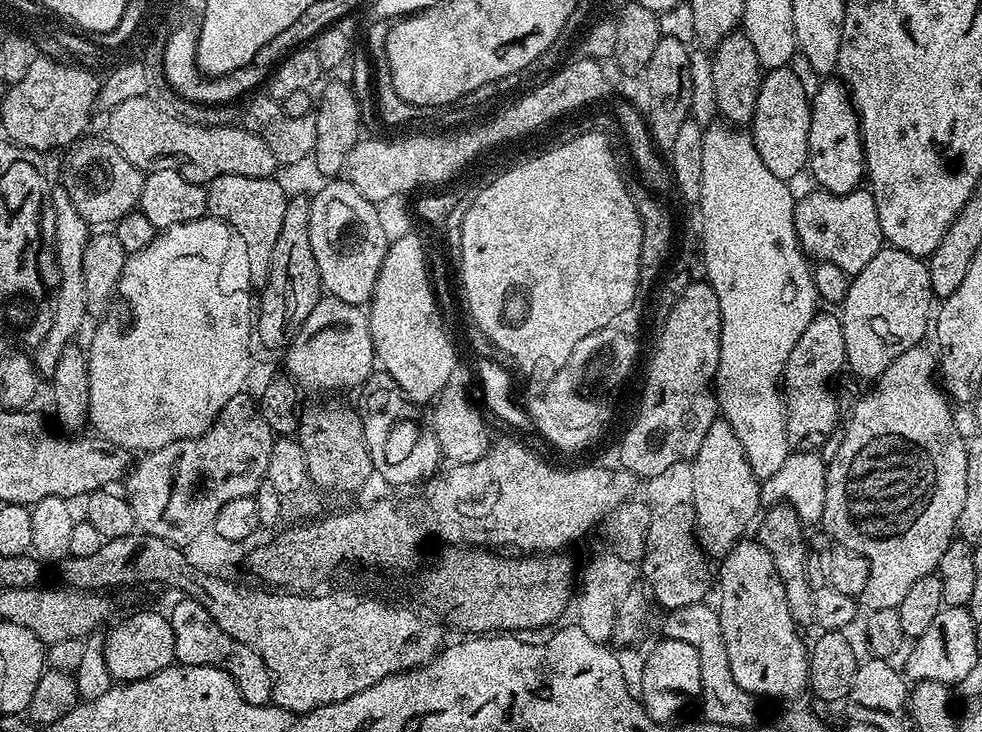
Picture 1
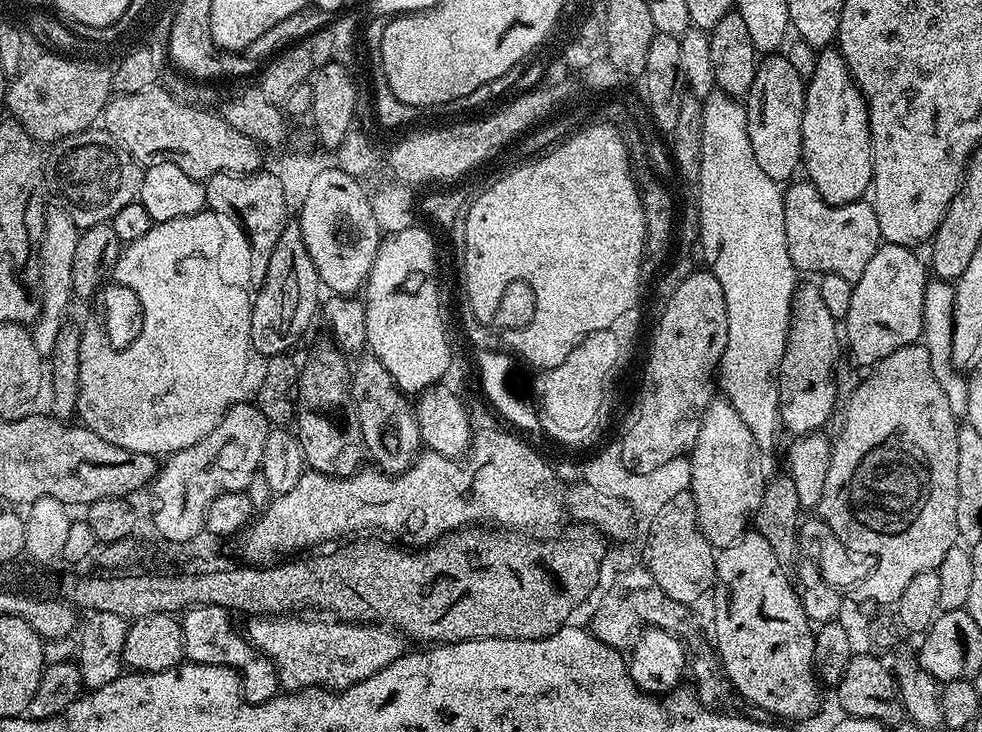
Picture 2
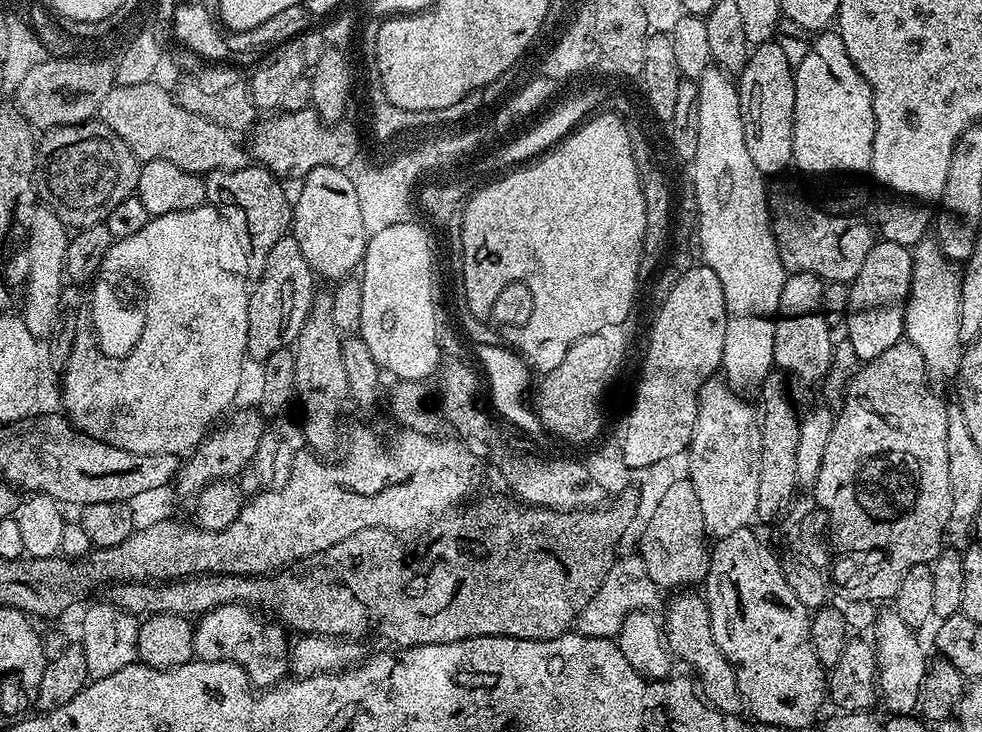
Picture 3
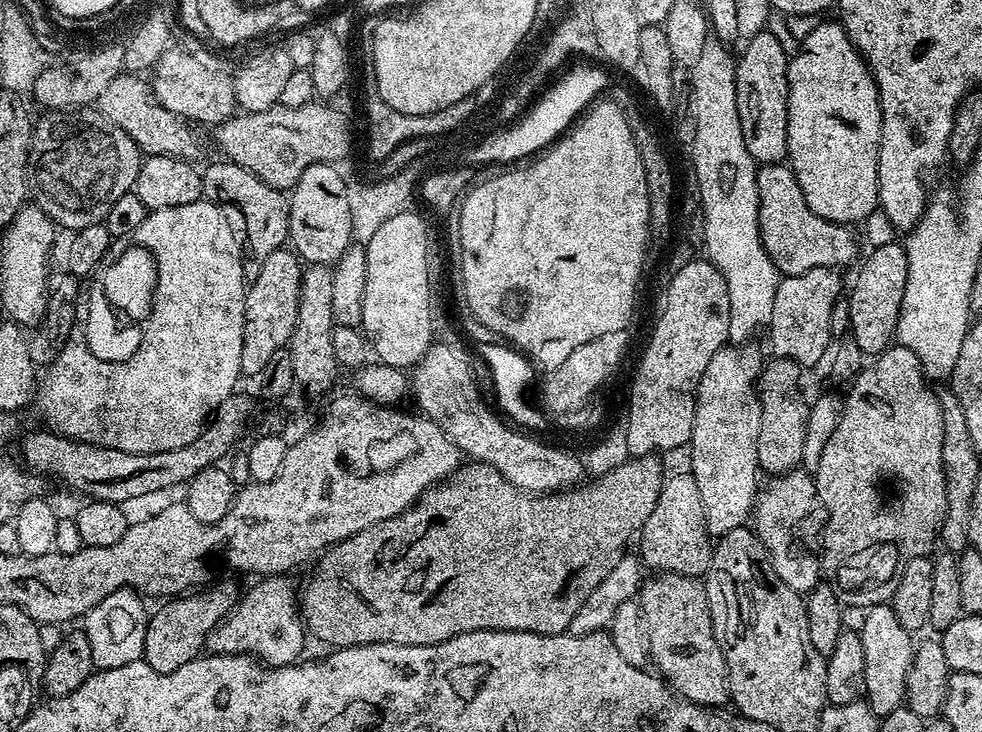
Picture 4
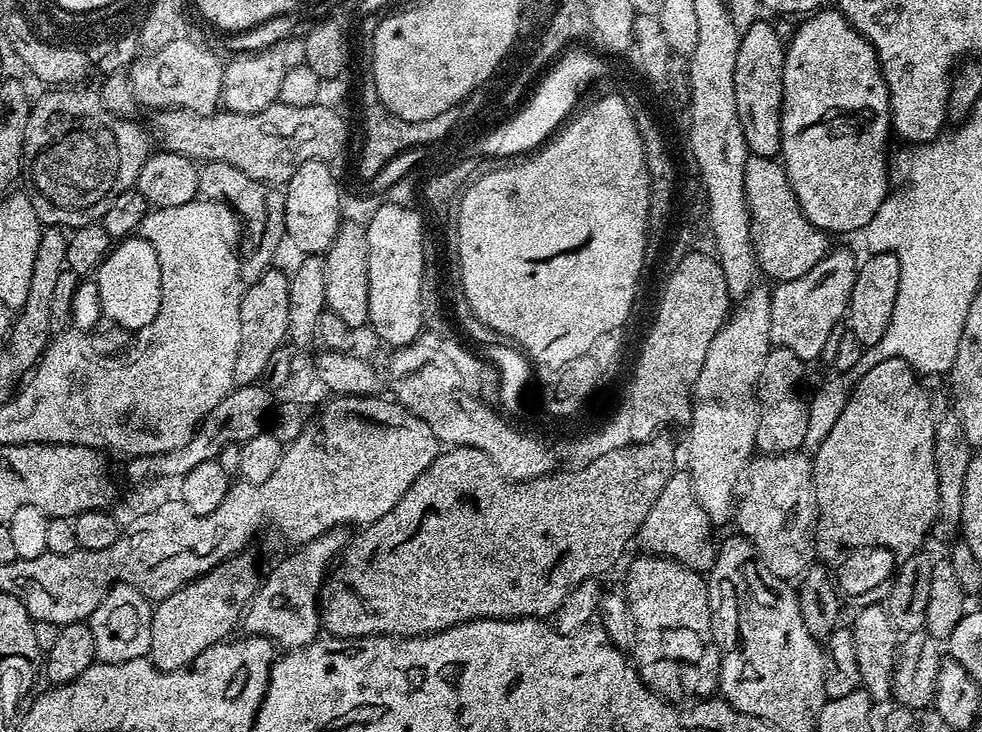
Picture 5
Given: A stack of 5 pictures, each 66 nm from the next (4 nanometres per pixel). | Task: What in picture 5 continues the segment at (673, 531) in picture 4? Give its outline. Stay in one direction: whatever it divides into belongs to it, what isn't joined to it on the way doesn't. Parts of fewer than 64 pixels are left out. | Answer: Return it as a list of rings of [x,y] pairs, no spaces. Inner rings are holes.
[[[687,470],[672,473],[670,482],[662,486],[662,494],[658,494],[654,506],[650,506],[650,514],[646,514],[646,522],[642,522],[638,533],[638,544],[648,554],[663,554],[669,560],[685,564],[695,572],[704,574],[712,569],[716,561],[717,541],[712,541],[714,525],[712,519],[702,510],[698,498],[694,494],[694,482]]]

